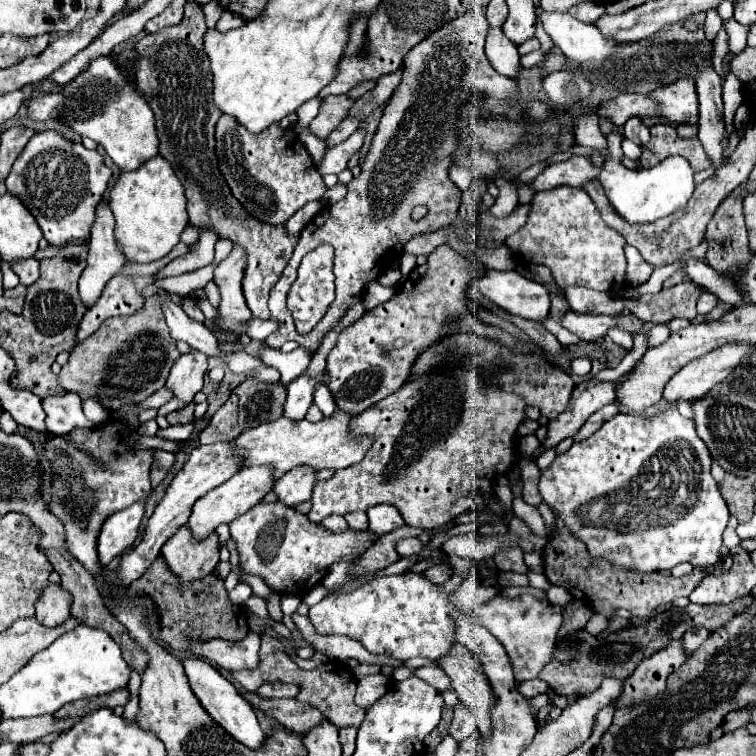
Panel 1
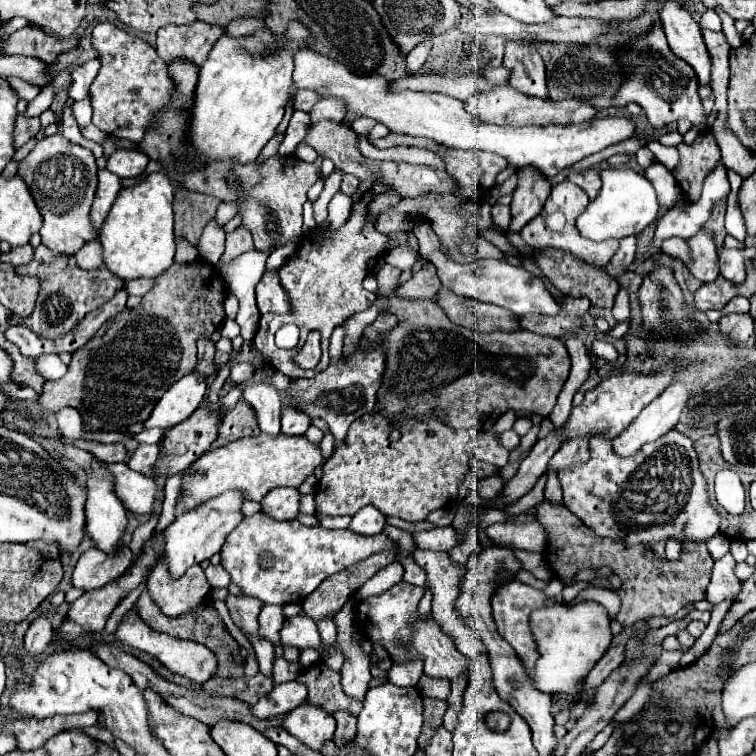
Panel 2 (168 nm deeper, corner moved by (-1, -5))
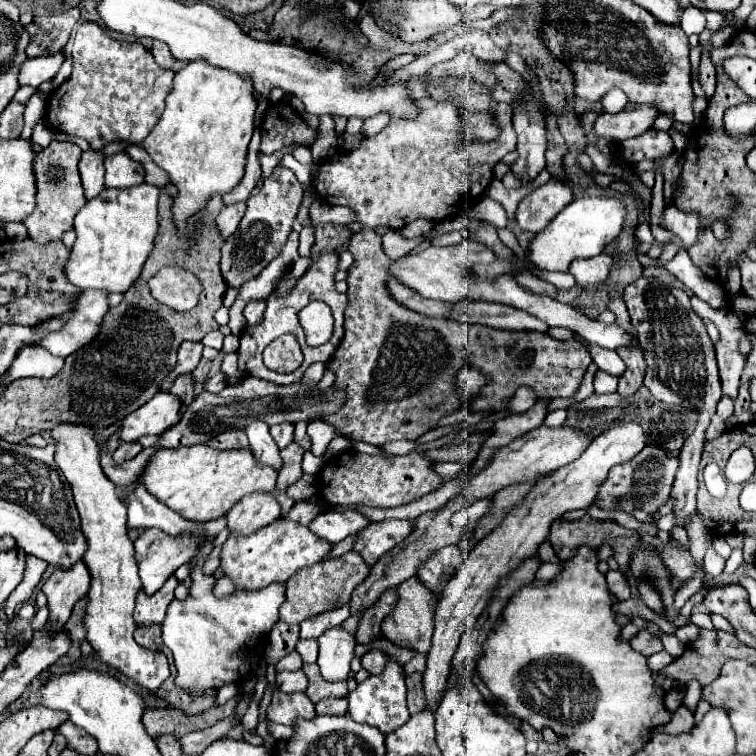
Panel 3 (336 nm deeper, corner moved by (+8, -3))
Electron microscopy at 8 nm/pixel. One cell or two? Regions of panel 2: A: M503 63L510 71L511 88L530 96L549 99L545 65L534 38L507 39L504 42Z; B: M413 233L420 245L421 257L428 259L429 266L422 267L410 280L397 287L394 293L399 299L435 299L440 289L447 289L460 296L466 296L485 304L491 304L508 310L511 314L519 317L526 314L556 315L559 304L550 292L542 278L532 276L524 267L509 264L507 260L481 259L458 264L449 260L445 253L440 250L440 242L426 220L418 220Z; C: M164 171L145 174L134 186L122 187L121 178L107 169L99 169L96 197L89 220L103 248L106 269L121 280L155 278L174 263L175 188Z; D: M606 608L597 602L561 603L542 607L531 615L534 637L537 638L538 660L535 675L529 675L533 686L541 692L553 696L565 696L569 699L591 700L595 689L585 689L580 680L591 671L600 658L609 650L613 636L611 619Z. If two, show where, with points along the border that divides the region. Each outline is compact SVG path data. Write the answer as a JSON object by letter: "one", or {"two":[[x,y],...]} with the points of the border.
{"A":"one","B":{"two":[[430,263],[434,266],[437,277],[443,287]]},"C":{"two":[[123,187],[117,192],[98,233]]},"D":"one"}

